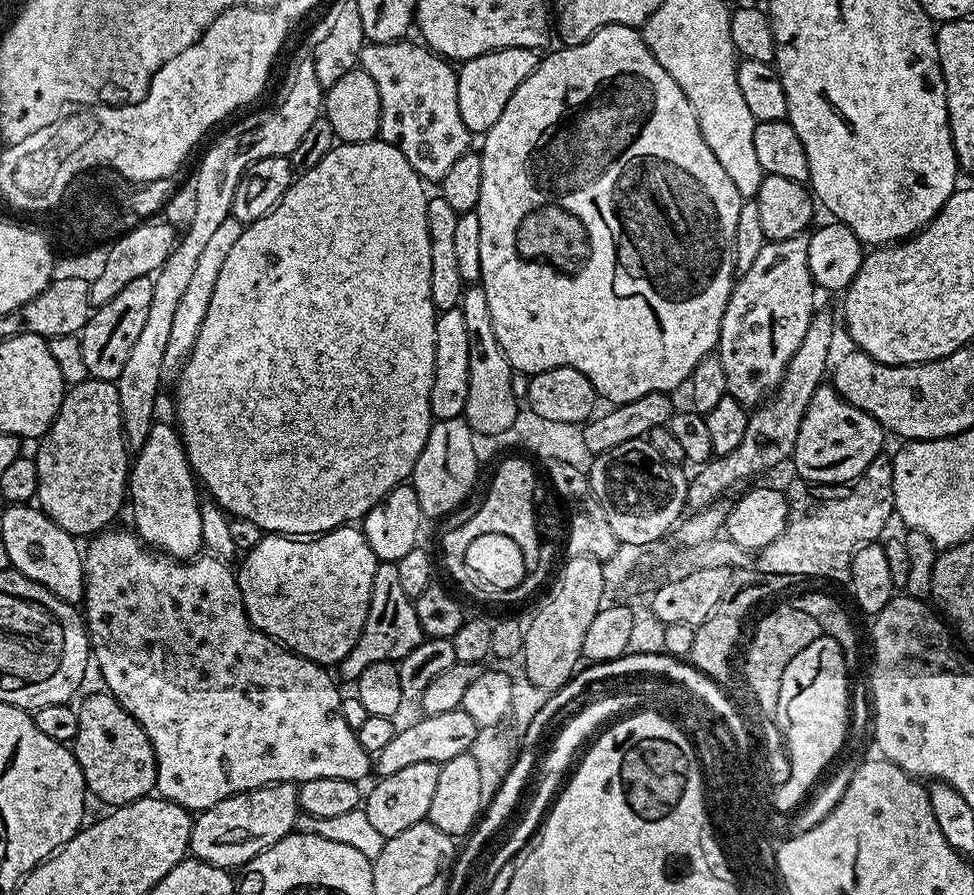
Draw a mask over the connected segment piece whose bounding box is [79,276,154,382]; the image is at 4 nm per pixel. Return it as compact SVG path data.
M153 277L134 278L134 282L126 282L110 302L95 309L88 317L84 331L79 333L82 342L82 359L86 361L86 370L93 380L116 381L122 374L122 366L126 366L126 358L130 358L130 349L146 326L146 317L150 311L150 298L154 295Z

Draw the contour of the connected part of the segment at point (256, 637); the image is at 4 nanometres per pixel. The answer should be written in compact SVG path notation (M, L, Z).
M105 530L96 533L87 541L83 549L84 558L84 598L82 615L88 630L90 652L94 664L100 667L100 676L104 679L103 687L112 693L123 708L146 730L146 738L150 738L150 746L156 759L155 791L161 800L169 800L178 806L187 808L193 814L205 812L210 806L225 800L233 792L249 792L267 784L295 784L314 778L346 778L347 780L363 781L367 772L374 768L373 757L358 742L356 730L347 725L340 713L342 692L336 689L337 681L327 667L307 660L294 652L289 652L283 644L259 632L250 622L244 609L242 594L238 590L236 572L225 561L216 556L201 554L195 560L177 562L165 558L149 548L135 531L112 532Z

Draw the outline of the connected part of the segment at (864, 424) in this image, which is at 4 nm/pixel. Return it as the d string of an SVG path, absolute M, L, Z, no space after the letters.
M821 386L810 398L810 406L798 430L794 453L795 475L812 486L835 486L857 480L870 466L875 456L881 455L886 433L870 414L850 406L831 386Z

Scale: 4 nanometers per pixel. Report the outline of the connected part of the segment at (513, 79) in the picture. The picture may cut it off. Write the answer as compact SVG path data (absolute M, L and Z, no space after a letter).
M503 48L482 54L473 60L465 60L459 65L456 81L458 82L458 110L462 114L462 122L466 122L469 132L483 134L498 122L502 110L506 110L506 102L510 102L510 94L522 86L522 82L536 69L538 56L531 48Z

